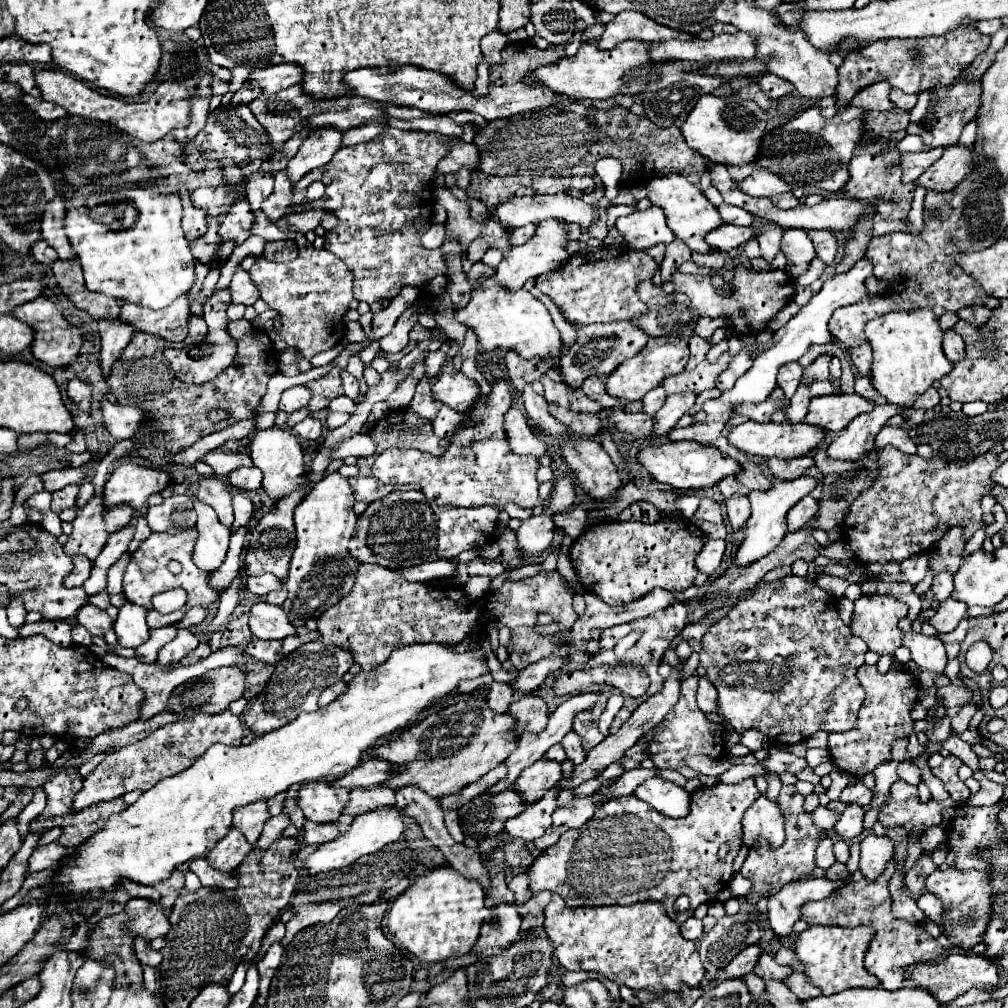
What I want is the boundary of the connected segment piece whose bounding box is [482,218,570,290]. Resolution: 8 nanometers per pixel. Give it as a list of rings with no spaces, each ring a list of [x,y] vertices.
[[[486,220],[484,222],[484,228],[482,228],[482,238],[488,242],[490,248],[496,248],[504,254],[502,262],[498,264],[496,268],[496,278],[500,278],[500,282],[504,282],[504,286],[512,288],[512,290],[518,290],[524,286],[524,282],[528,278],[538,278],[542,274],[548,274],[552,270],[558,270],[560,266],[564,266],[564,262],[568,262],[570,254],[566,252],[566,244],[570,242],[568,238],[568,222],[564,220],[544,220],[538,224],[536,228],[536,234],[522,246],[512,246],[508,242],[508,234],[506,230],[494,220]]]

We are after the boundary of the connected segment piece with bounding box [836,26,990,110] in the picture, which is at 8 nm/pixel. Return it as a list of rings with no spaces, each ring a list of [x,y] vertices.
[[[968,26],[962,30],[952,30],[944,36],[932,38],[912,38],[912,40],[880,40],[864,48],[856,48],[844,56],[842,66],[838,68],[838,110],[844,110],[850,104],[850,98],[864,86],[870,86],[878,80],[888,80],[894,88],[900,88],[908,94],[920,94],[932,88],[936,82],[952,82],[964,68],[968,68],[978,54],[982,54],[990,44],[990,36],[980,34],[976,28]]]

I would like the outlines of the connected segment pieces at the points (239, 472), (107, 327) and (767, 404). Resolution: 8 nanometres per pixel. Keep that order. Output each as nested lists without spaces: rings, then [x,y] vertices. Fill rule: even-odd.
[[[242,466],[242,468],[236,468],[232,474],[230,474],[230,480],[228,480],[232,486],[236,488],[242,488],[242,490],[256,490],[260,488],[260,482],[262,482],[262,472],[256,468],[256,466]]]
[[[100,318],[98,320],[98,328],[100,328],[100,338],[102,338],[102,352],[100,352],[100,366],[104,376],[108,374],[108,370],[112,368],[112,364],[116,362],[116,358],[120,358],[124,346],[130,342],[132,334],[134,334],[134,326],[122,322],[120,318],[108,320],[108,318]]]
[[[780,398],[780,400],[764,400],[760,404],[736,404],[732,406],[732,410],[740,416],[748,416],[750,420],[756,420],[756,422],[770,422],[770,414],[776,410],[776,408],[782,408],[786,406],[786,398]]]

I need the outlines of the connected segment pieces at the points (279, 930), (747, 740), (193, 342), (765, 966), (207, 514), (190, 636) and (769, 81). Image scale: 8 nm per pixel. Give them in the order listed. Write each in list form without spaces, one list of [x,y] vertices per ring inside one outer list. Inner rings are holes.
[[[283,922],[274,924],[264,937],[262,941],[262,946],[252,963],[259,962],[263,958],[264,954],[266,954],[268,948],[272,945],[272,943],[276,941],[280,942],[283,939],[283,937],[285,936],[285,932],[286,928]]]
[[[746,730],[746,734],[744,732],[740,734],[740,744],[750,748],[750,752],[756,752],[760,748],[768,748],[770,738],[766,738],[760,730]]]
[[[190,314],[190,320],[188,320],[188,338],[182,342],[182,346],[198,346],[204,342],[204,336],[206,336],[206,322],[196,316],[196,314]]]
[[[762,952],[762,954],[760,954],[760,958],[758,958],[758,962],[756,962],[756,968],[754,968],[754,974],[760,976],[762,980],[772,980],[772,978],[784,980],[790,972],[792,972],[790,966],[780,966],[780,964],[774,960],[774,956],[768,954],[768,952]]]
[[[198,498],[194,500],[194,510],[198,514],[196,530],[200,534],[194,548],[194,562],[202,570],[214,572],[226,558],[230,530],[216,518],[216,512]]]
[[[178,630],[176,638],[170,640],[168,644],[164,644],[158,652],[158,664],[168,666],[168,664],[176,664],[180,662],[180,658],[184,658],[192,648],[196,648],[196,634],[190,630]]]
[[[764,74],[760,80],[758,80],[762,92],[768,96],[768,98],[780,98],[780,96],[786,96],[794,90],[794,86],[778,76],[772,76],[772,74]]]

